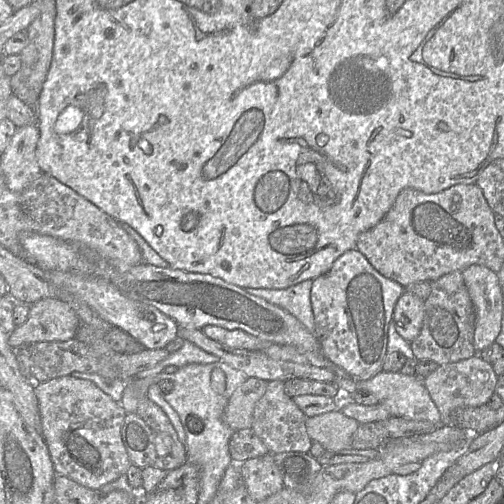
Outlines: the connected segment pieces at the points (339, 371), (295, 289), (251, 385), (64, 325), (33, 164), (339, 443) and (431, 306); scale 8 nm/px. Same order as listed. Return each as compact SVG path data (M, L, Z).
M335 366L336 385L344 395L349 395L356 390L368 390L374 394L378 403L383 405L392 417L405 418L417 421L428 421L435 425L441 424L440 413L435 406L428 390L426 389L423 379L416 375L404 375L401 372L384 372L381 371L376 376L367 381L354 380L342 368Z
M309 279L285 289L244 288L249 294L263 298L292 314L308 331L315 333L314 314L311 306L311 288L313 280Z
M248 377L231 395L224 410L224 421L234 431L251 428L256 403L264 395L268 381Z
M45 298L30 306L26 323L17 326L8 338L12 348L39 342L63 342L75 337L81 321L66 302Z
M37 123L19 127L5 151L1 153L2 171L9 190L22 192L43 173L36 159L36 149L39 139L40 128Z
M339 409L306 419L311 440L319 442L329 452L352 448L352 439L359 425Z
M451 272L429 282L431 282L431 293L424 300L423 325L418 337L411 342L416 360L432 360L440 366L475 356L476 315L462 272Z

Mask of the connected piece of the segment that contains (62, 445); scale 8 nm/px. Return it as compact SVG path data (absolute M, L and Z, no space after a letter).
M71 375L39 383L35 394L42 435L56 474L99 492L102 487L127 473L132 463L121 435L126 412L119 403L91 381Z

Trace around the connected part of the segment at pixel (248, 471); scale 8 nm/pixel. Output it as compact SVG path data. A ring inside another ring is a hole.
M271 453L248 459L240 464L241 483L255 502L279 492L283 478Z

